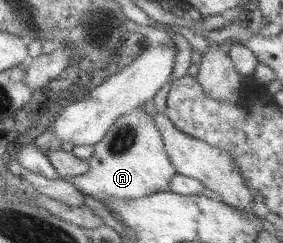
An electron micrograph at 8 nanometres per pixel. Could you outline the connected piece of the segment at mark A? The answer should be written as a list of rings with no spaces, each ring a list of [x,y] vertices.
[[[143,107],[117,117],[106,135],[93,147],[86,163],[87,172],[70,180],[70,185],[81,194],[103,203],[111,199],[124,201],[166,192],[169,179],[175,175],[153,119],[143,111]]]

